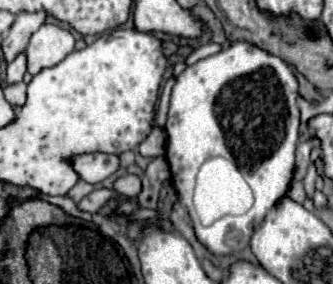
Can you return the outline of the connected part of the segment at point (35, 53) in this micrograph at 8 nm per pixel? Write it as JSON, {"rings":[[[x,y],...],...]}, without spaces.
{"rings":[[[42,24],[24,50],[28,72],[38,74],[46,66],[54,66],[74,50],[74,36],[54,24]]]}

